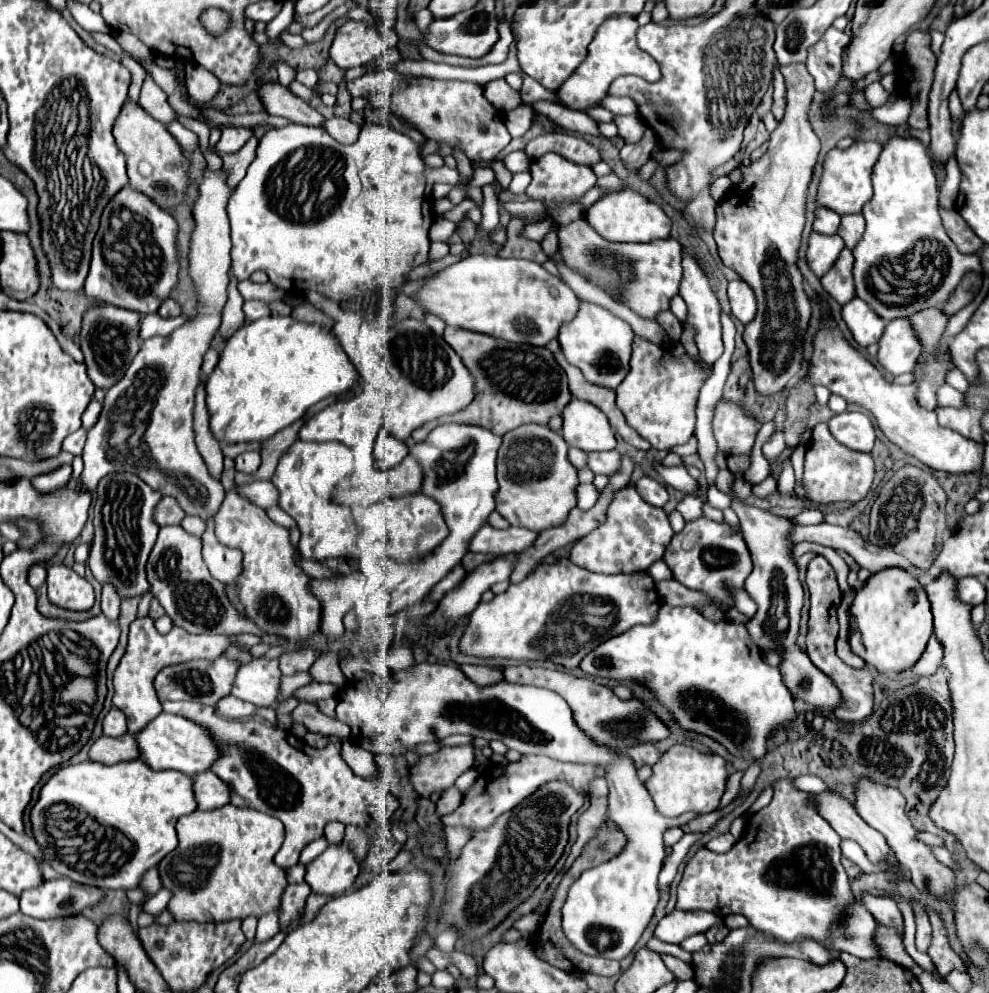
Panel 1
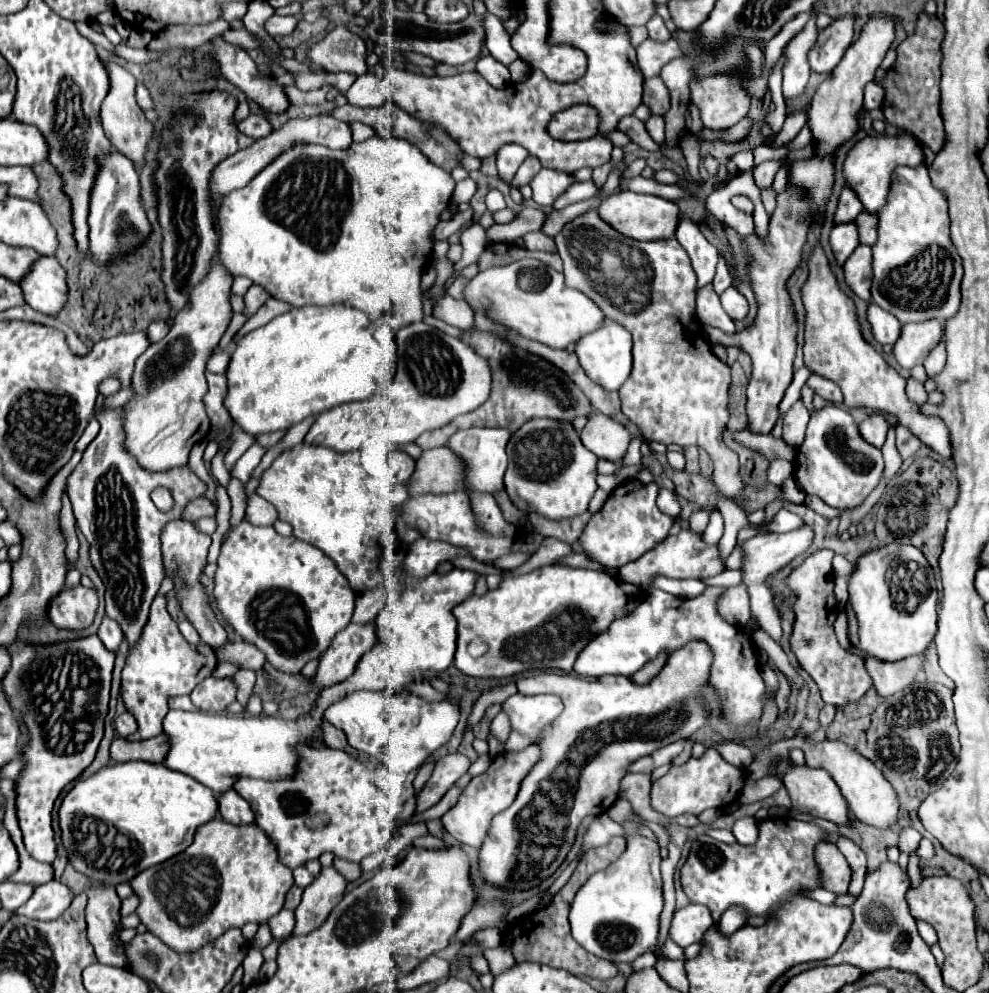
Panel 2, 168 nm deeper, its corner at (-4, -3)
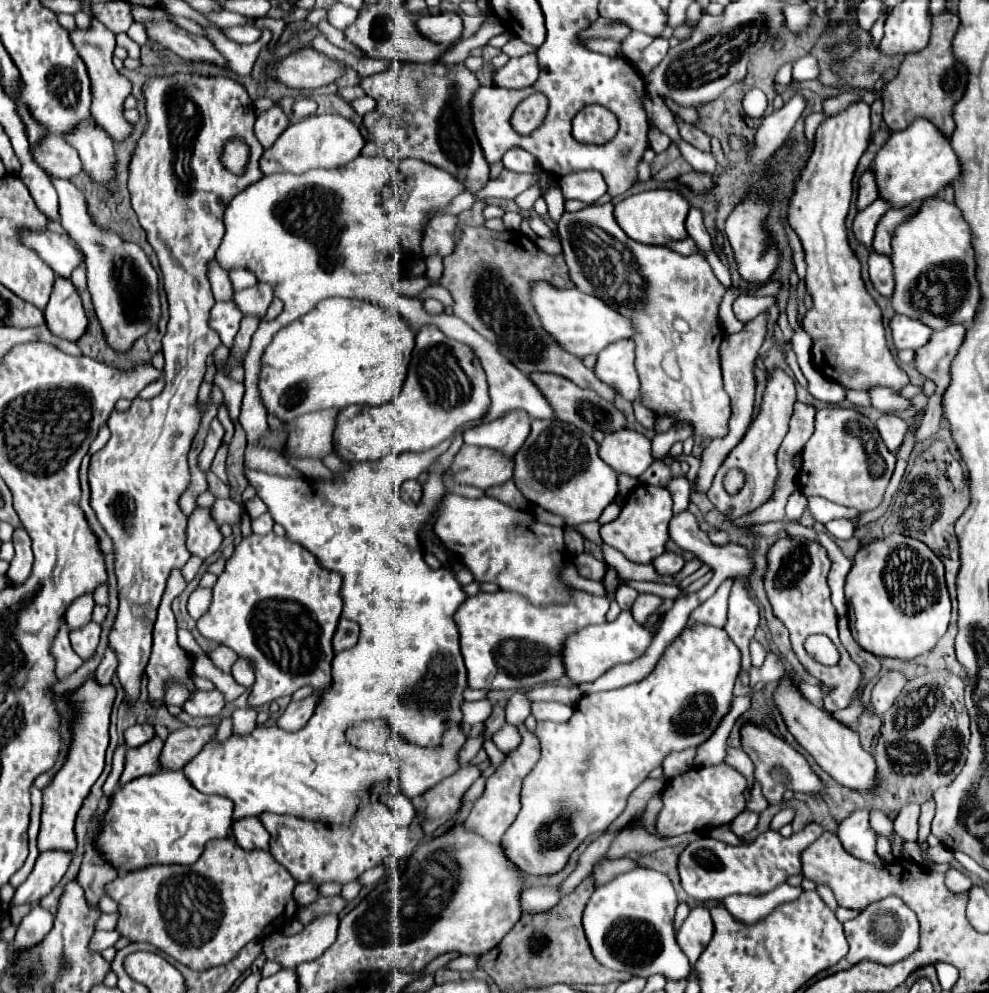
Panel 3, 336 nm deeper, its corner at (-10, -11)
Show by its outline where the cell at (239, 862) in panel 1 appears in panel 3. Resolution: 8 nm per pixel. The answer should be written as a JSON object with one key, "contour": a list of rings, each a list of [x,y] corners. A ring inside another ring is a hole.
{"contour":[[[228,836],[210,840],[194,866],[150,866],[146,870],[118,876],[110,882],[108,896],[120,906],[118,930],[122,936],[132,942],[150,942],[192,970],[208,970],[230,962],[246,942],[280,932],[284,924],[294,920],[298,908],[292,896],[294,886],[296,880],[272,858],[270,852],[244,850],[232,836]]]}

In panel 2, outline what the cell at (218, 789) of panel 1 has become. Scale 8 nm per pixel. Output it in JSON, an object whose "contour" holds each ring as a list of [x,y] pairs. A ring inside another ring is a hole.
{"contour":[[[234,790],[224,792],[218,798],[218,810],[220,816],[236,826],[244,826],[244,824],[252,824],[254,822],[254,812],[248,806],[248,802],[244,798],[240,798],[240,794],[236,794]]]}

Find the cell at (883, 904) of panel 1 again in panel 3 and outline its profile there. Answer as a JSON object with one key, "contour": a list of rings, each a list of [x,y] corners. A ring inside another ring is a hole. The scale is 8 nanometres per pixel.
{"contour":[[[825,884],[818,885],[816,888],[817,893],[822,898],[822,900],[826,903],[826,905],[835,911],[835,908],[837,907],[837,901],[834,898],[833,892],[830,890],[828,886]]]}

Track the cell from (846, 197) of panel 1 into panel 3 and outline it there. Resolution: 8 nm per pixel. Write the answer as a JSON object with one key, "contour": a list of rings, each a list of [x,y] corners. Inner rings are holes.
{"contour":[[[918,120],[908,126],[908,130],[894,132],[886,140],[886,144],[876,152],[872,170],[878,196],[892,208],[906,208],[918,204],[922,198],[938,194],[940,188],[960,174],[960,164],[950,146],[950,140],[944,138],[928,120]]]}

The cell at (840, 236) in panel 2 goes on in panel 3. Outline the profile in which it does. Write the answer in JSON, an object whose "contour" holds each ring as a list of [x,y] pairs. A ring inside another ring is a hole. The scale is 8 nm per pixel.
{"contour":[[[880,198],[876,202],[872,202],[866,210],[858,212],[852,224],[852,232],[854,238],[858,240],[858,244],[862,244],[864,248],[872,246],[872,238],[874,238],[874,228],[878,224],[878,218],[888,210],[890,206],[886,206],[886,202],[882,202]]]}

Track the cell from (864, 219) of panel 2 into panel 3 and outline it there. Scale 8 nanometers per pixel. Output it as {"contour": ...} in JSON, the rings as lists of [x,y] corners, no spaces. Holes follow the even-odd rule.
{"contour":[[[914,206],[906,208],[906,210],[888,210],[878,226],[876,226],[876,234],[874,234],[874,252],[878,254],[890,254],[890,238],[892,238],[892,232],[894,232],[894,226],[898,226],[898,222],[904,222],[910,212],[914,212]]]}

